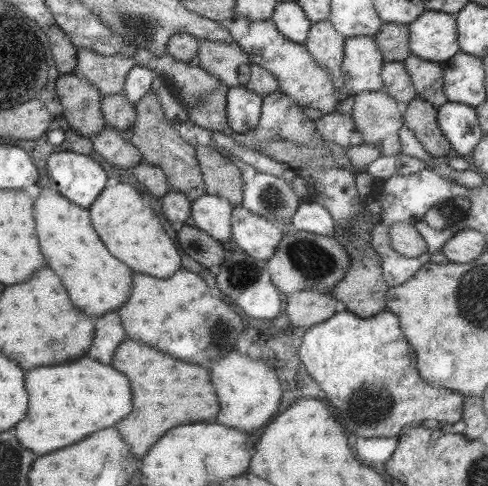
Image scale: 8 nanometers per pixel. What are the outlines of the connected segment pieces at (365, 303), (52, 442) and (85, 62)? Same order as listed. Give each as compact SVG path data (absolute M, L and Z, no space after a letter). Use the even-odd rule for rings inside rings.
M366 171L357 172L354 175L355 189L357 189L357 195L361 199L361 204L359 204L361 205L361 210L359 210L361 214L353 216L351 230L339 230L339 226L334 226L334 237L349 254L350 263L343 278L337 282L329 293L333 299L336 299L341 304L341 308L352 312L358 318L370 318L374 314L385 310L386 303L384 296L389 288L385 284L385 280L383 280L381 262L377 256L377 252L369 245L371 229L373 229L374 224L372 223L371 215L366 209L366 199L370 196L374 183L375 179L371 178ZM347 231L349 231L349 234L347 234Z
M81 358L77 362L65 362L57 366L41 366L29 370L29 418L25 418L21 426L15 426L15 438L27 450L33 450L35 454L47 454L63 446L69 446L73 442L79 442L81 438L97 430L113 426L129 412L131 412L129 383L123 374L119 374L111 366L101 366L100 362L89 358Z
M77 48L74 74L89 81L101 96L110 95L123 90L125 77L135 64L131 56L120 53L106 56Z

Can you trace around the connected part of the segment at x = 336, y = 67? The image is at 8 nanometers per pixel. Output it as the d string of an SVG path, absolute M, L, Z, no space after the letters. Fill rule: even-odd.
M325 19L312 23L304 46L317 66L323 68L333 82L335 103L337 104L334 112L350 115L354 98L353 95L349 95L344 86L344 74L341 70L344 53L343 36L335 31L328 19Z

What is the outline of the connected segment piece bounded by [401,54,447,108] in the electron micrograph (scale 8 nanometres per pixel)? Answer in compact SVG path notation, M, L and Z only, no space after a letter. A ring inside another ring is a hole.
M411 54L401 63L410 76L418 99L432 104L435 108L447 102L443 93L443 73L440 64L427 62Z

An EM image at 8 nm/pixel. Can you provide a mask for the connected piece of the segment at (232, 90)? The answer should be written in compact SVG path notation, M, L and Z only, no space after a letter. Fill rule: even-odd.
M243 86L228 87L226 93L227 126L233 132L247 132L258 124L262 98Z

